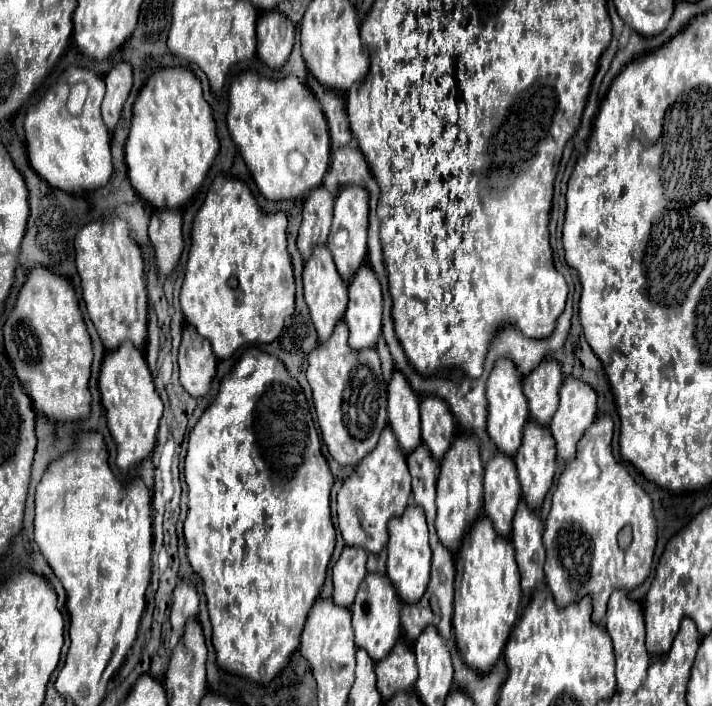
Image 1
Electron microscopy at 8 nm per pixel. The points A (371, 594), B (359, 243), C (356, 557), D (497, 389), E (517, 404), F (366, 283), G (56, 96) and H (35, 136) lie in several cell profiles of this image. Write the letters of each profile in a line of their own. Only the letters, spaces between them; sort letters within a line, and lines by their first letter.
A
B
C
D E
F
G H

